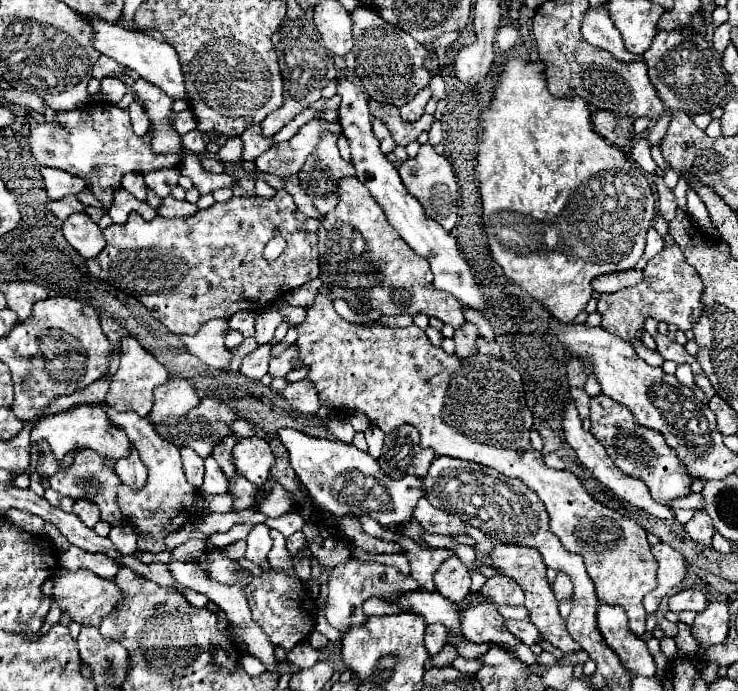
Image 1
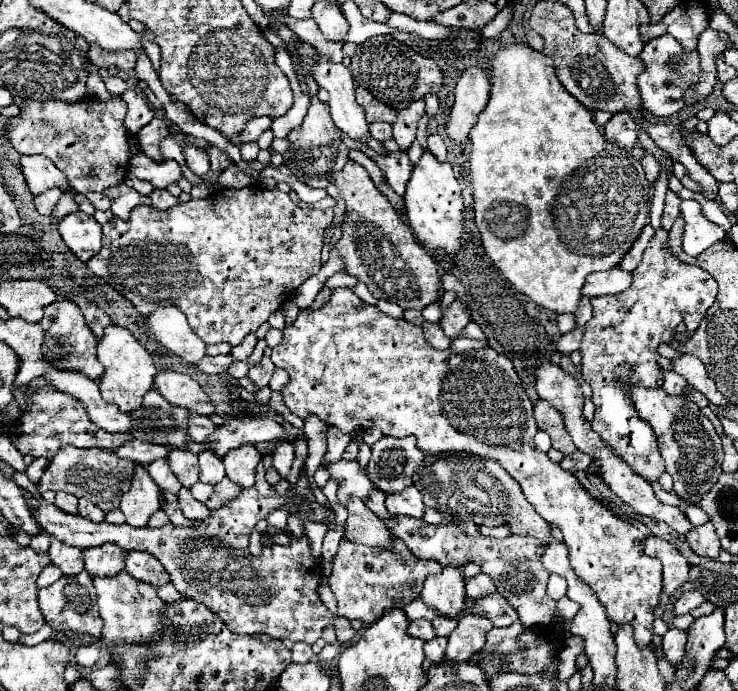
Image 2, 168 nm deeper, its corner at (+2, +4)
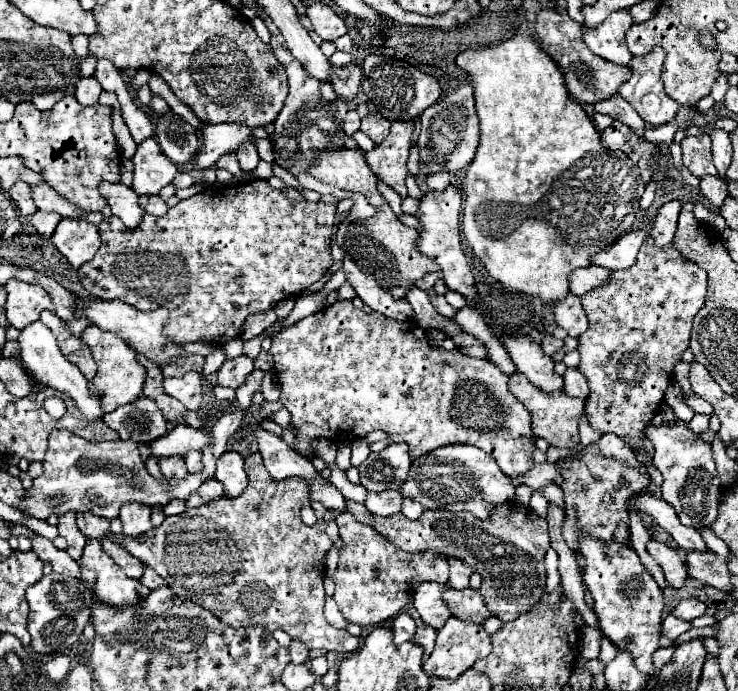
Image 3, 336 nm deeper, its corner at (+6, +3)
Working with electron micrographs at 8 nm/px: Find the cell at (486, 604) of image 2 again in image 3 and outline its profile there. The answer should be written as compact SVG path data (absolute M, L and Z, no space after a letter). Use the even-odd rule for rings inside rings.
M448 588L444 592L444 602L448 604L450 612L464 620L464 622L474 622L474 624L484 624L484 620L492 618L494 614L488 610L482 594L474 588L468 590L452 590Z

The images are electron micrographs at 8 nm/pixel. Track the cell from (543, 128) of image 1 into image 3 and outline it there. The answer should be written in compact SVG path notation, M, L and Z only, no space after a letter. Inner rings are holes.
M512 36L510 40L504 40L498 46L488 46L480 50L464 50L456 56L456 64L464 68L472 76L474 86L474 98L476 98L476 112L480 120L480 144L476 150L474 160L470 162L466 170L466 202L464 202L464 234L474 250L474 254L482 260L490 276L498 282L502 282L506 288L524 292L528 296L538 296L542 302L562 302L568 294L568 278L576 268L588 268L592 262L590 258L606 248L610 248L620 236L624 236L638 212L638 202L644 192L644 180L640 176L638 166L620 150L608 150L600 144L600 134L594 126L594 122L588 118L588 114L580 108L576 100L570 98L564 76L558 64L538 46L538 42L532 36Z

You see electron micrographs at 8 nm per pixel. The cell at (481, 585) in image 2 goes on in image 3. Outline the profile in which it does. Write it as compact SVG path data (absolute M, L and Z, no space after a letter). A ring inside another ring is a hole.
M448 558L450 562L450 580L448 584L454 588L454 590L464 590L470 586L470 574L472 570L458 558Z

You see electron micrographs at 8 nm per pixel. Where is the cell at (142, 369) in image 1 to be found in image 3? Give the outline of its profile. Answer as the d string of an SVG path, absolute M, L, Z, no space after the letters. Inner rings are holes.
M88 326L82 332L80 338L92 350L92 356L94 356L94 360L98 364L98 374L90 382L90 388L100 398L104 412L116 410L118 406L130 404L130 402L134 402L136 398L142 396L142 388L144 388L144 380L146 380L146 370L136 360L136 352L130 350L130 346L126 346L122 342L122 338L118 338L114 332L100 330L98 326Z

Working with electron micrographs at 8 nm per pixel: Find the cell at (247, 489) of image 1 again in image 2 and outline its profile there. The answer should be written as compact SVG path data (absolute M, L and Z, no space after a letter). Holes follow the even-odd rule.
M224 477L218 485L214 485L214 491L212 491L210 499L208 499L204 505L206 505L210 511L214 511L214 509L218 509L218 507L230 503L230 501L240 493L240 489L242 489L242 487L238 487L238 485L232 483L228 477Z

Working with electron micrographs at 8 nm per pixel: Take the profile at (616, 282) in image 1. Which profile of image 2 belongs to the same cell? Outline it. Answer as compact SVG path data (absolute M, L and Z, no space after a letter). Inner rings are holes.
M610 269L610 271L600 271L600 273L592 273L590 277L586 277L584 289L582 293L586 297L598 297L598 295L616 295L626 291L632 285L632 273L618 269Z

